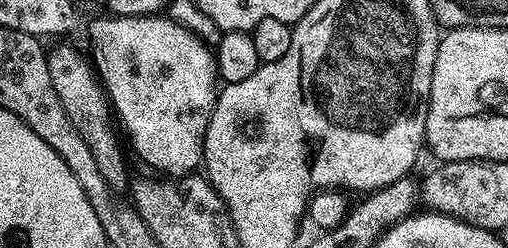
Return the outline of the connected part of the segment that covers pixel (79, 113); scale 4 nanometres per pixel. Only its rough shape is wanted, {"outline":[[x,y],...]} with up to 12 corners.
{"outline":[[73,47],[47,54],[63,113],[87,141],[107,189],[131,191],[111,105]]}

